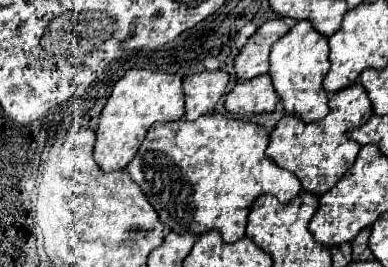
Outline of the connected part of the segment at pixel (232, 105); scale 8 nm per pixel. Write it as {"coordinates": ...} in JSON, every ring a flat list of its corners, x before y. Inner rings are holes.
{"coordinates":[[269,73,259,75,257,79,241,81,233,87,233,91,225,99,225,109,237,115,253,115,253,113,271,113,281,103,277,97]]}

